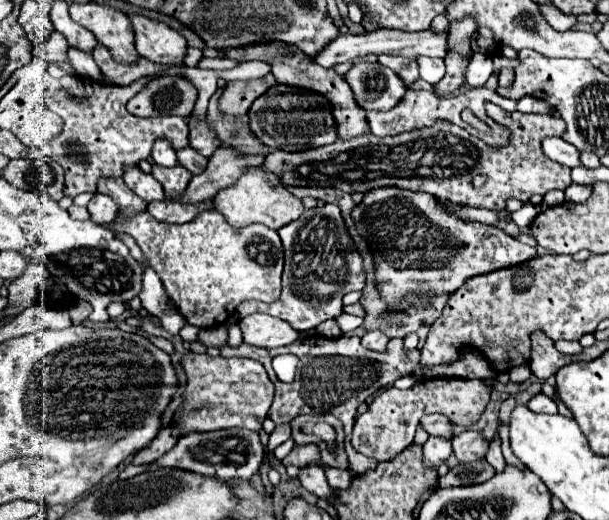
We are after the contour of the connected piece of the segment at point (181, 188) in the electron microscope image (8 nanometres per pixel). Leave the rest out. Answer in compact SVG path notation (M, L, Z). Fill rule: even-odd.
M153 165L153 173L151 173L165 189L165 195L169 199L179 199L183 197L189 181L191 181L191 173L187 173L187 169L183 169L181 165L177 165L175 169L163 169L161 165Z

